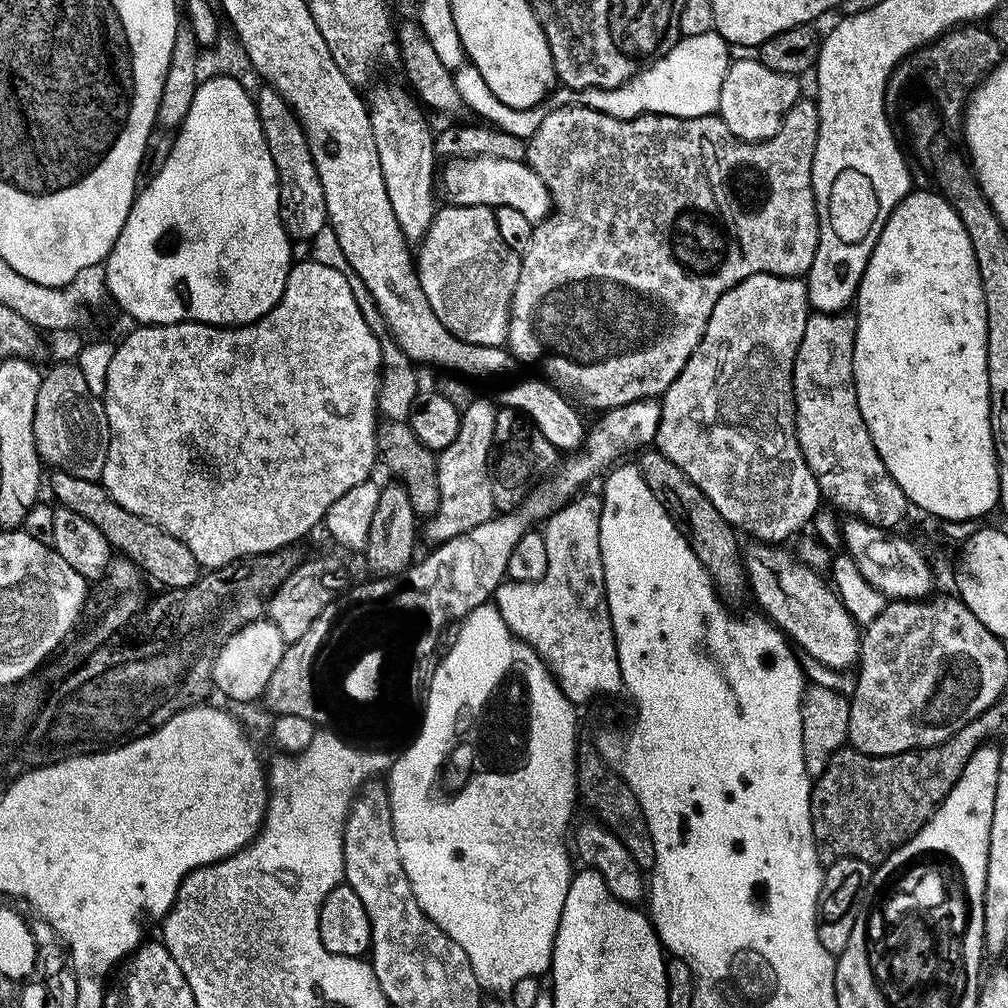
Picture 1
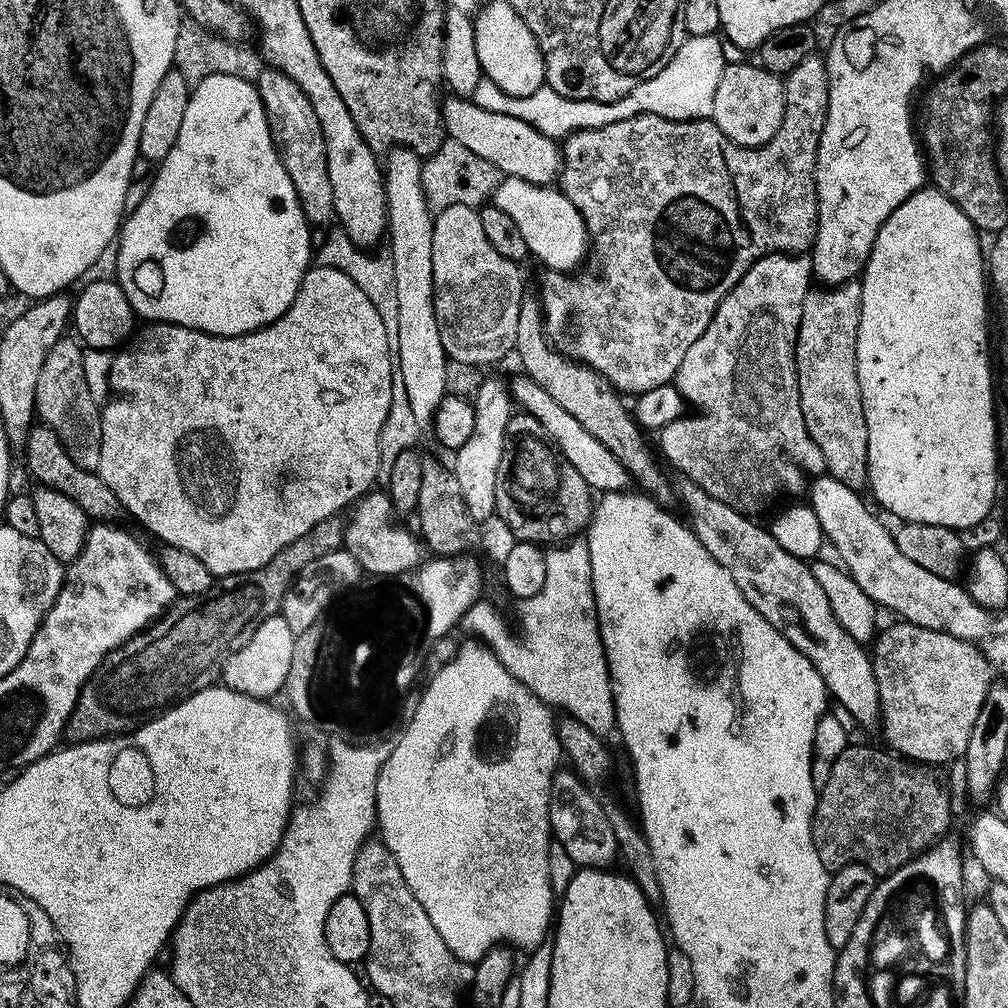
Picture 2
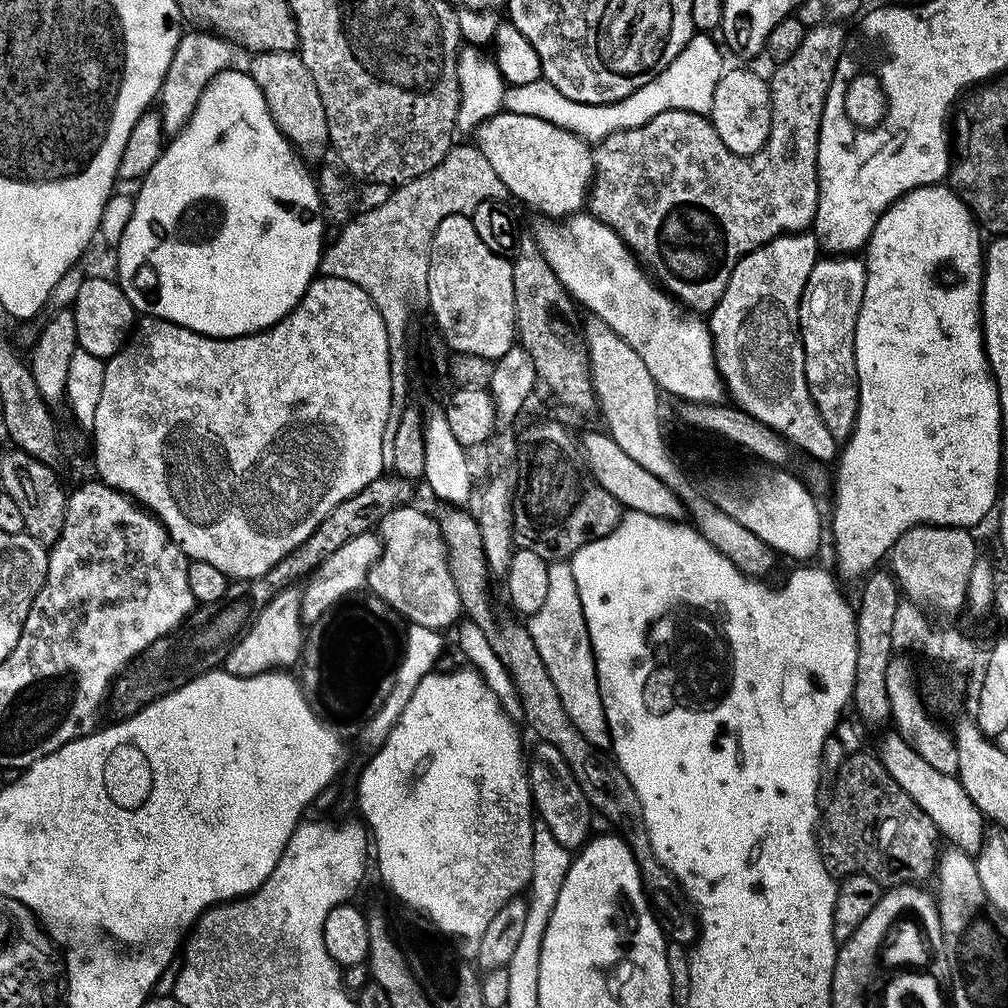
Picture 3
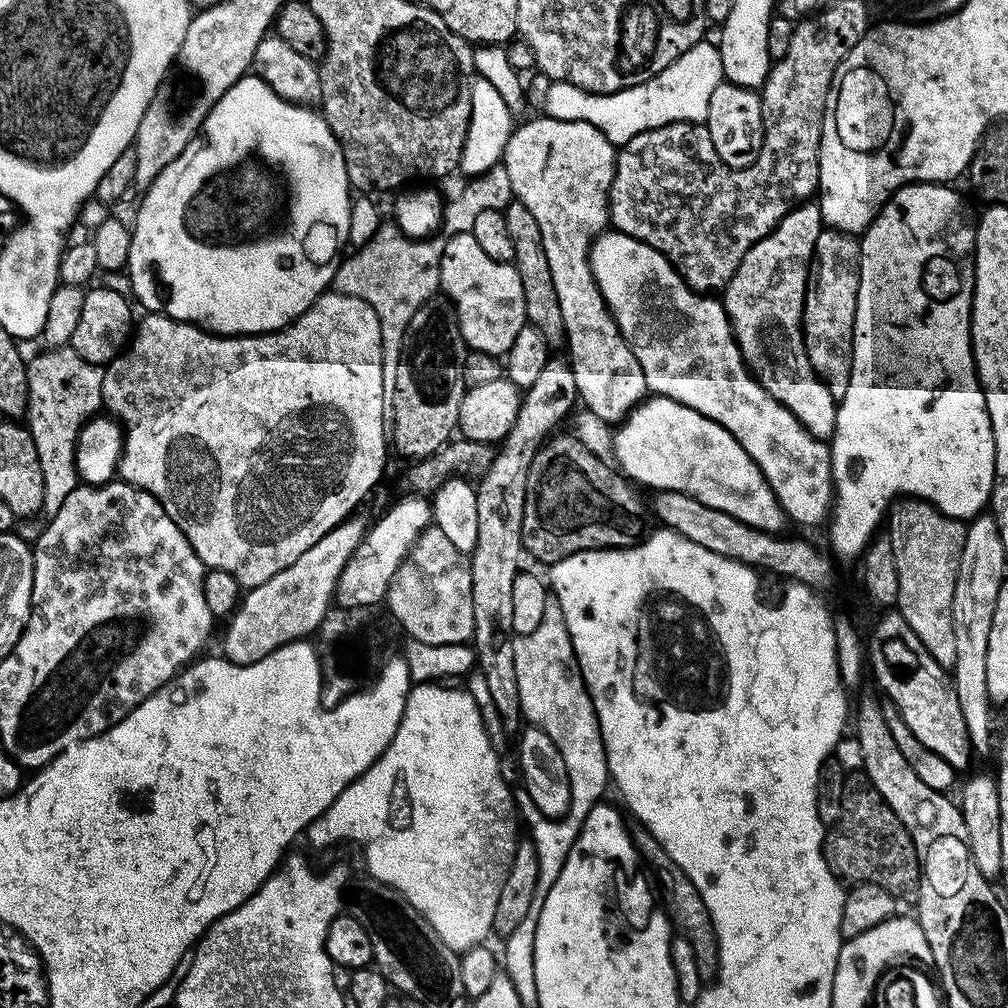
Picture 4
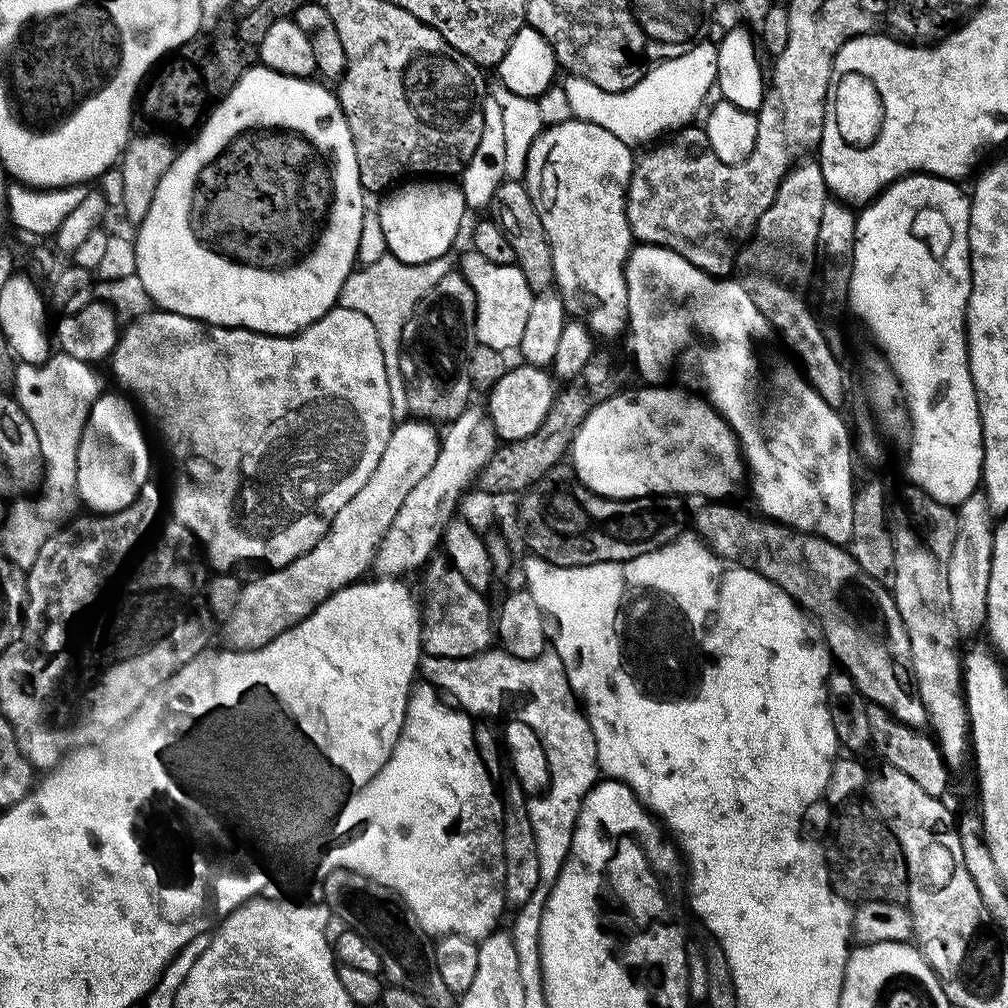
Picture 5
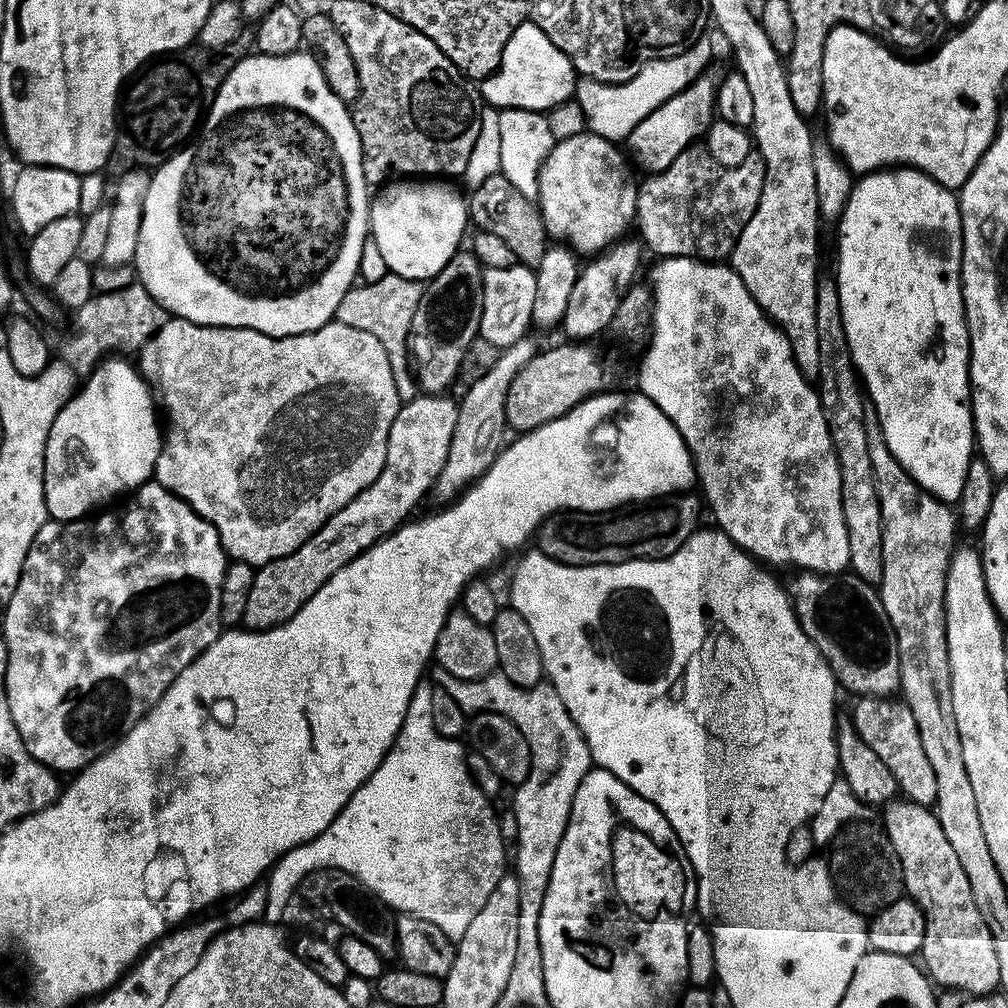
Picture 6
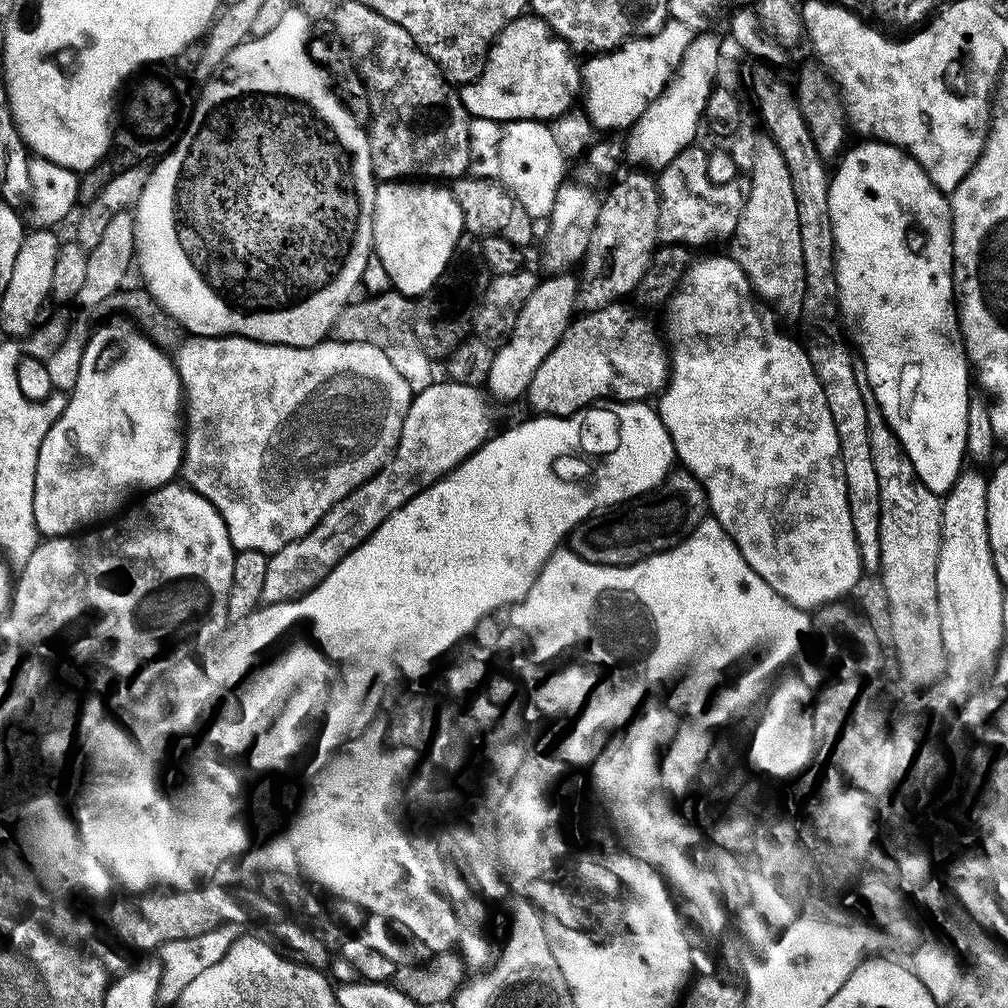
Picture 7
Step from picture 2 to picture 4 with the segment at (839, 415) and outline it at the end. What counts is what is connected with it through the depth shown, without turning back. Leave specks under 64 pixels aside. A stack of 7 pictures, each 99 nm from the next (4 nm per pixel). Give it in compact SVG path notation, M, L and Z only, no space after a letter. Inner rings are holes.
M824 228L815 240L811 266L808 270L807 290L801 325L807 356L815 366L817 375L824 381L839 402L846 394L852 376L851 353L853 326L857 314L857 290L860 288L859 241L847 233Z

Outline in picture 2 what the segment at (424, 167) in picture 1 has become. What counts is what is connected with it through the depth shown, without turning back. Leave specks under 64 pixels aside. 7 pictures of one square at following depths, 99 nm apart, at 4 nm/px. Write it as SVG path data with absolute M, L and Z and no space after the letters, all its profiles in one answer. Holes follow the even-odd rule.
M406 147L392 148L384 158L382 171L384 173L384 196L388 206L388 214L386 217L386 232L388 239L390 238L390 249L388 255L392 259L394 266L395 276L395 290L397 291L398 299L398 342L394 346L396 351L396 368L398 371L398 378L403 382L406 387L406 394L409 395L410 406L413 407L414 418L417 419L418 428L421 433L429 433L432 429L433 414L436 412L438 406L441 404L441 399L447 395L446 384L446 366L448 365L448 358L445 354L444 347L442 346L441 332L438 330L436 311L433 308L433 224L434 219L431 205L425 197L424 191L421 186L421 166L423 164L422 158L414 151Z

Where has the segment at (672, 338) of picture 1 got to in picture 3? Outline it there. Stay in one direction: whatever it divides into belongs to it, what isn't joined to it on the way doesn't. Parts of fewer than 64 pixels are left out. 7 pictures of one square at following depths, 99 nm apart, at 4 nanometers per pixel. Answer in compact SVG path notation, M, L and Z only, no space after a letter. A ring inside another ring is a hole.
M830 23L805 31L802 46L798 46L798 50L794 50L794 54L790 59L783 61L779 65L780 80L775 81L773 79L770 84L772 93L772 129L761 152L755 152L753 156L750 156L750 172L748 172L746 164L738 162L738 156L734 155L730 150L726 150L726 146L718 138L718 134L711 122L705 119L699 112L687 112L684 109L671 109L668 112L660 113L656 117L651 117L646 123L640 124L637 128L622 128L619 132L611 132L592 148L592 183L586 201L591 215L618 233L629 249L652 248L653 253L648 252L645 256L642 256L643 263L649 269L664 268L660 272L661 277L659 276L659 279L661 281L672 280L671 295L685 309L691 310L696 314L711 313L720 300L720 295L723 294L730 282L730 274L734 270L734 266L744 257L745 252L752 252L755 248L760 247L761 244L770 242L779 236L800 234L813 227L816 218L816 207L818 206L818 194L820 193L820 182L816 179L816 147L820 137L820 119L824 113L824 103L828 97L828 88L832 84L832 75L836 73L836 62L839 60L841 51L846 44L846 32L844 36L842 29L844 28L839 23ZM784 166L788 166L788 170L786 170L788 178L810 178L810 182L796 182L796 184L804 184L804 186L794 186L792 182L786 182L786 186L788 186L788 194L786 194L784 192L786 186L782 188Z

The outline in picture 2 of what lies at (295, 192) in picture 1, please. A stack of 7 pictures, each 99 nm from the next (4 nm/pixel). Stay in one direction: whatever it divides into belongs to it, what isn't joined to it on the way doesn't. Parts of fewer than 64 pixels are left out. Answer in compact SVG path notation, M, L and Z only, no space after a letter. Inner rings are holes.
M264 66L255 86L276 152L280 155L286 174L290 174L290 182L294 184L304 217L312 226L324 224L328 219L331 221L334 216L334 194L330 190L330 176L326 170L326 146L322 126L318 122L318 114L314 114L310 98L302 94L302 86L298 86L294 78L277 68Z

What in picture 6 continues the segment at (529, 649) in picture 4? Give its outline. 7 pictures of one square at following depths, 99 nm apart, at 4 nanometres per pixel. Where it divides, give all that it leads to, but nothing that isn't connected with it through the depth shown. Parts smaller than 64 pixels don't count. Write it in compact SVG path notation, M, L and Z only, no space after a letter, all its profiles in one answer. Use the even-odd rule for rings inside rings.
M437 667L435 683L467 714L497 712L504 716L522 734L528 743L527 755L532 756L528 777L517 783L515 793L524 792L576 792L582 778L593 767L592 755L580 728L570 718L562 698L551 683L541 682L533 688L520 688L505 678L503 672L493 670L477 680L459 680Z

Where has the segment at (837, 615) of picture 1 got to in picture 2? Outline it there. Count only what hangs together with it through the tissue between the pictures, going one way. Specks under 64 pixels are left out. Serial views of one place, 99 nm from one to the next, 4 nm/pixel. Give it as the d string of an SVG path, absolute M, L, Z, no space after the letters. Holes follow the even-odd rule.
M681 479L678 484L678 496L684 499L684 508L688 511L686 515L687 523L692 529L692 533L706 546L710 558L734 578L734 586L742 590L742 598L774 626L776 632L783 634L788 643L794 645L804 657L810 661L818 670L818 674L824 679L824 684L829 690L831 699L836 700L861 724L864 728L872 728L881 723L880 718L880 695L878 694L878 682L872 669L872 657L869 649L861 641L852 637L840 623L830 606L830 600L826 598L826 590L818 586L818 578L814 578L812 564L807 560L799 560L790 550L782 550L778 542L773 538L771 531L760 524L755 524L751 515L734 510L718 498L706 494L702 486L698 486L693 480Z

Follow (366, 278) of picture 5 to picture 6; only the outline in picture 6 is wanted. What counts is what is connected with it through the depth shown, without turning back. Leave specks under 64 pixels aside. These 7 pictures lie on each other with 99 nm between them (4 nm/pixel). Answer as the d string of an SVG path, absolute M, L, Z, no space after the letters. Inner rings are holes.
M384 274L380 284L384 288L392 287L397 288L400 292L405 292L408 297L405 298L404 304L408 308L399 308L400 296L396 292L372 292L367 296L360 286L356 286L351 292L345 294L342 302L338 302L335 319L341 324L349 324L355 328L366 330L370 334L374 334L374 338L378 338L378 342L382 342L382 346L390 358L390 374L394 374L394 386L398 390L401 401L407 402L416 399L418 395L418 385L414 379L413 369L410 367L410 360L408 364L407 340L408 336L410 337L413 310L420 307L422 288L417 281L388 274Z

